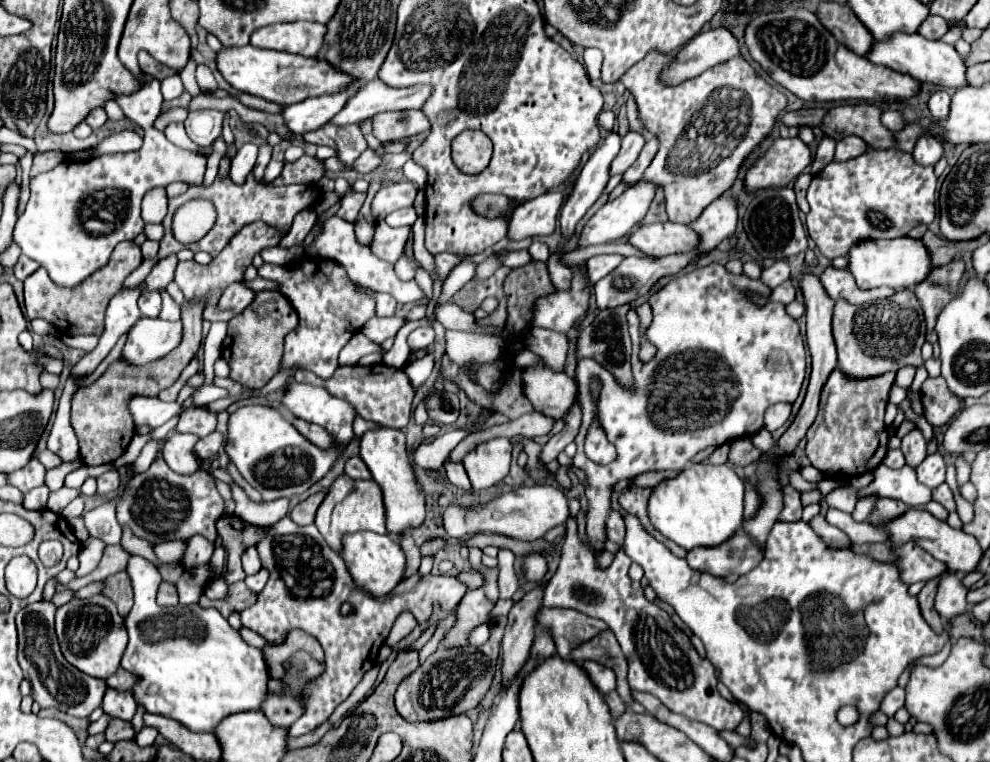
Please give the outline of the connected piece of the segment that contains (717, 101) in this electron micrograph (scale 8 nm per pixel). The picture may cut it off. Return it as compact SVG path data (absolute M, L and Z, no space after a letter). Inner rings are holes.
M649 52L621 78L621 82L635 96L639 114L645 120L647 130L651 130L661 142L657 156L645 170L645 178L659 184L665 190L669 220L679 224L691 224L707 204L711 204L725 190L731 188L743 160L767 138L775 124L775 118L781 110L785 110L787 98L775 86L767 84L761 76L757 76L749 62L742 57L732 58L711 70L705 70L701 76L685 80L679 86L663 86L659 82L659 72L669 62L671 56L661 52Z

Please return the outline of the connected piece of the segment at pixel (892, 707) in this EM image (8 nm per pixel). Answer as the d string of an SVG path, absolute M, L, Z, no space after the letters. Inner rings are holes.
M893 688L887 696L885 696L885 700L881 702L881 710L891 718L899 708L903 708L905 706L905 690L903 688Z

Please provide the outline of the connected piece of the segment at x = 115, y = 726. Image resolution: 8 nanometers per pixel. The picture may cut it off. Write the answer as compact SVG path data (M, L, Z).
M111 720L111 722L109 722L109 726L105 728L105 738L107 738L107 742L131 740L131 738L133 738L133 726L131 726L131 722Z

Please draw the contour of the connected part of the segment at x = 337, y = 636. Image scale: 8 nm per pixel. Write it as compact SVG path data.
M283 516L279 522L269 526L267 534L257 544L257 552L263 562L263 568L269 570L269 582L257 594L257 602L251 608L245 608L241 612L243 626L259 632L259 636L263 636L271 644L283 644L287 634L291 630L299 628L299 630L305 630L307 634L311 634L325 652L327 668L321 676L315 677L307 685L305 696L309 698L309 704L306 706L305 714L289 728L289 736L303 736L303 734L313 732L353 692L353 688L361 682L363 674L377 664L379 648L385 644L389 630L395 624L395 618L403 610L413 612L417 622L425 622L431 616L433 604L439 604L443 610L453 610L469 590L467 584L459 582L457 576L447 576L447 574L445 576L435 576L435 574L419 576L419 574L415 574L415 576L403 580L403 584L399 584L399 588L395 588L395 592L391 592L391 596L387 596L383 600L375 600L375 596L371 596L369 592L363 592L359 586L355 586L347 568L343 566L343 560L339 558L339 554L335 550L329 548L329 544L319 534L315 524L297 526L289 516Z

